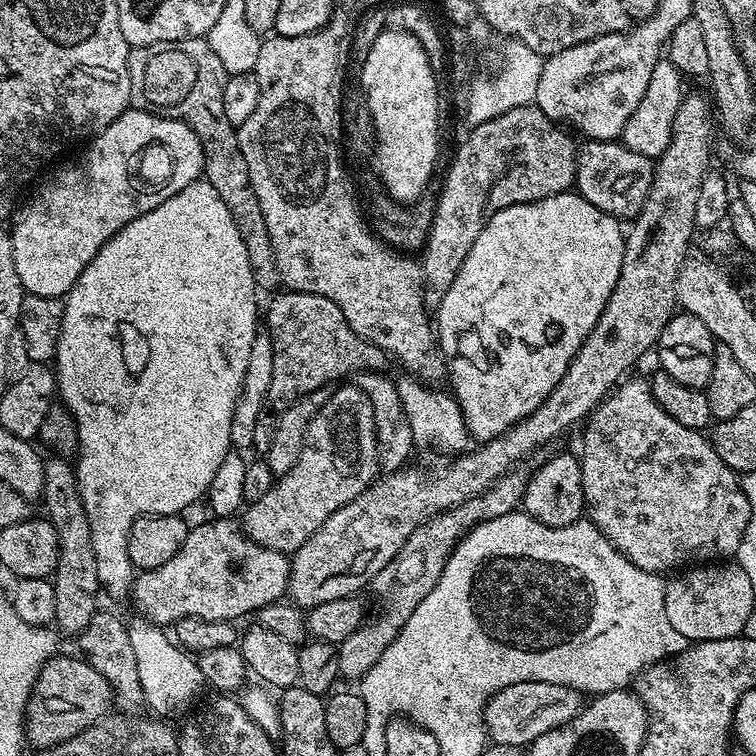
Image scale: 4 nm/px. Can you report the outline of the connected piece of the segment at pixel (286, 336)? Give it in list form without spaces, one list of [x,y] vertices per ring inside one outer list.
[[[284,290],[269,300],[266,331],[272,339],[274,375],[270,378],[267,403],[276,410],[288,408],[320,388],[328,388],[331,380],[343,381],[362,372],[387,369],[384,367],[390,361],[389,353],[354,334],[342,310],[330,298]]]

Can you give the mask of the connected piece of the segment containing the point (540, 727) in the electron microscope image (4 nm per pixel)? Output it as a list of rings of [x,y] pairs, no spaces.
[[[518,682],[498,690],[484,707],[484,727],[492,744],[510,746],[517,750],[533,744],[542,734],[570,722],[580,713],[581,693],[570,686],[558,686],[554,682]]]

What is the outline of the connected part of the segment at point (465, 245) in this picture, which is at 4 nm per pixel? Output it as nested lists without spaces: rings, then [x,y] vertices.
[[[535,103],[506,110],[506,114],[498,114],[498,118],[490,118],[490,122],[475,125],[471,131],[472,133],[461,142],[460,149],[448,168],[444,189],[441,190],[440,196],[435,197],[436,210],[432,213],[428,243],[422,249],[424,302],[429,306],[438,306],[442,302],[444,292],[450,290],[454,278],[458,276],[458,270],[462,268],[466,254],[470,254],[474,238],[482,234],[486,222],[494,218],[498,210],[557,196],[560,192],[569,191],[576,183],[577,141],[572,141],[567,136],[569,133],[559,123],[542,114],[542,110],[536,107]]]

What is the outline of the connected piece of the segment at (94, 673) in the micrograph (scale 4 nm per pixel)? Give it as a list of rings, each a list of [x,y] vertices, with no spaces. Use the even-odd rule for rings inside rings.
[[[54,655],[45,662],[38,674],[24,711],[24,735],[31,747],[33,744],[33,749],[49,748],[58,742],[66,742],[66,738],[82,734],[82,730],[109,715],[108,707],[114,704],[110,682],[106,682],[106,678],[102,678],[102,674],[98,674],[98,670],[94,670],[87,660],[76,656]]]

